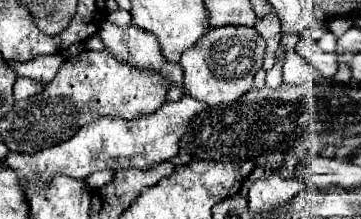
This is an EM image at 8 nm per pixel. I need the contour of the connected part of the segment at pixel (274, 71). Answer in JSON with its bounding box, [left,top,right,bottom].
[266,61,282,87]

